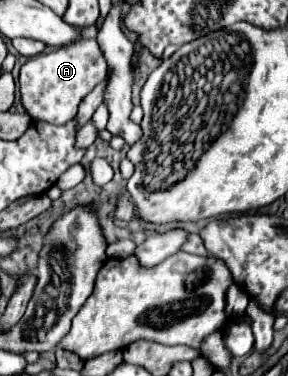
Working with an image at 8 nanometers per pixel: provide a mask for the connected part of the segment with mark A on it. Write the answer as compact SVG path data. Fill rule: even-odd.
M78 40L78 44L70 44L70 48L38 54L30 58L20 70L22 106L36 120L64 124L66 120L76 116L82 98L102 82L106 68L106 58L96 40Z

